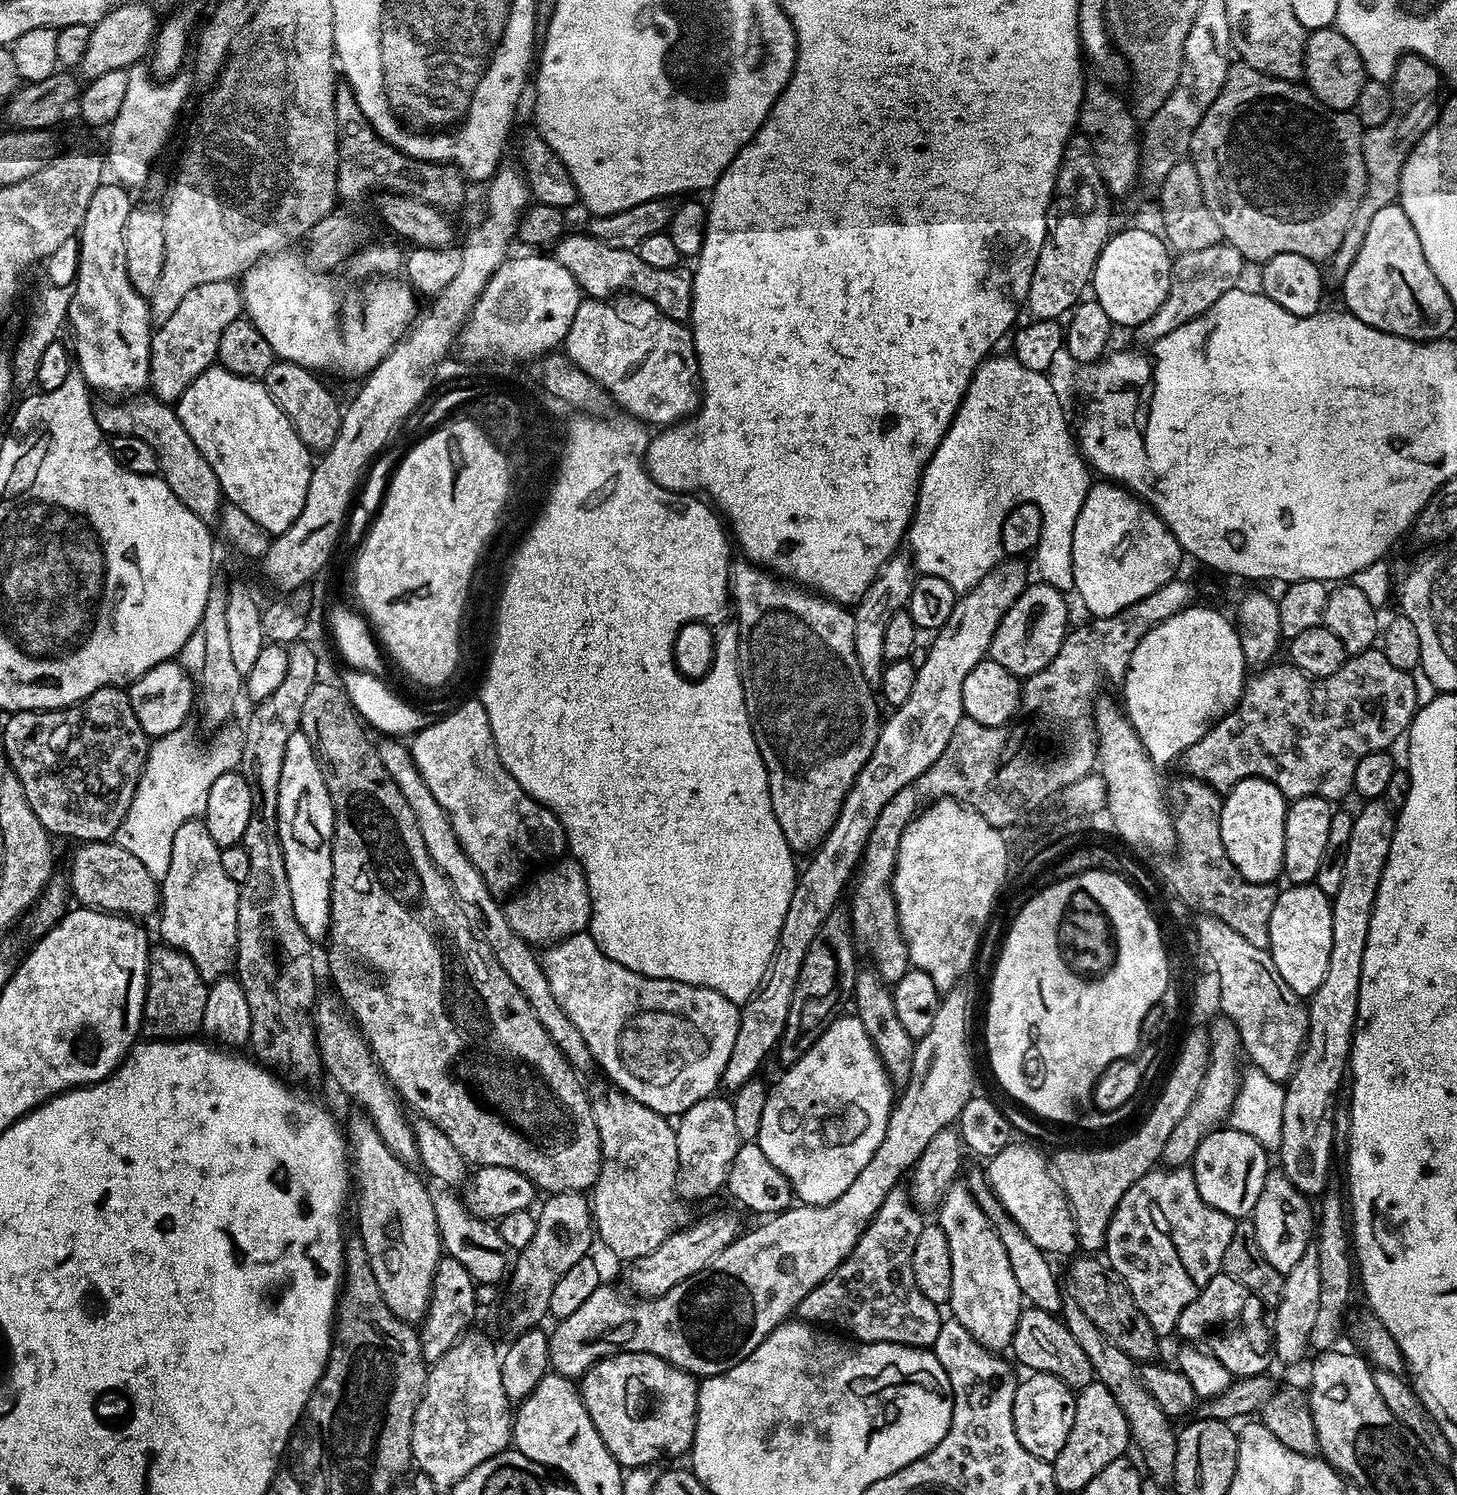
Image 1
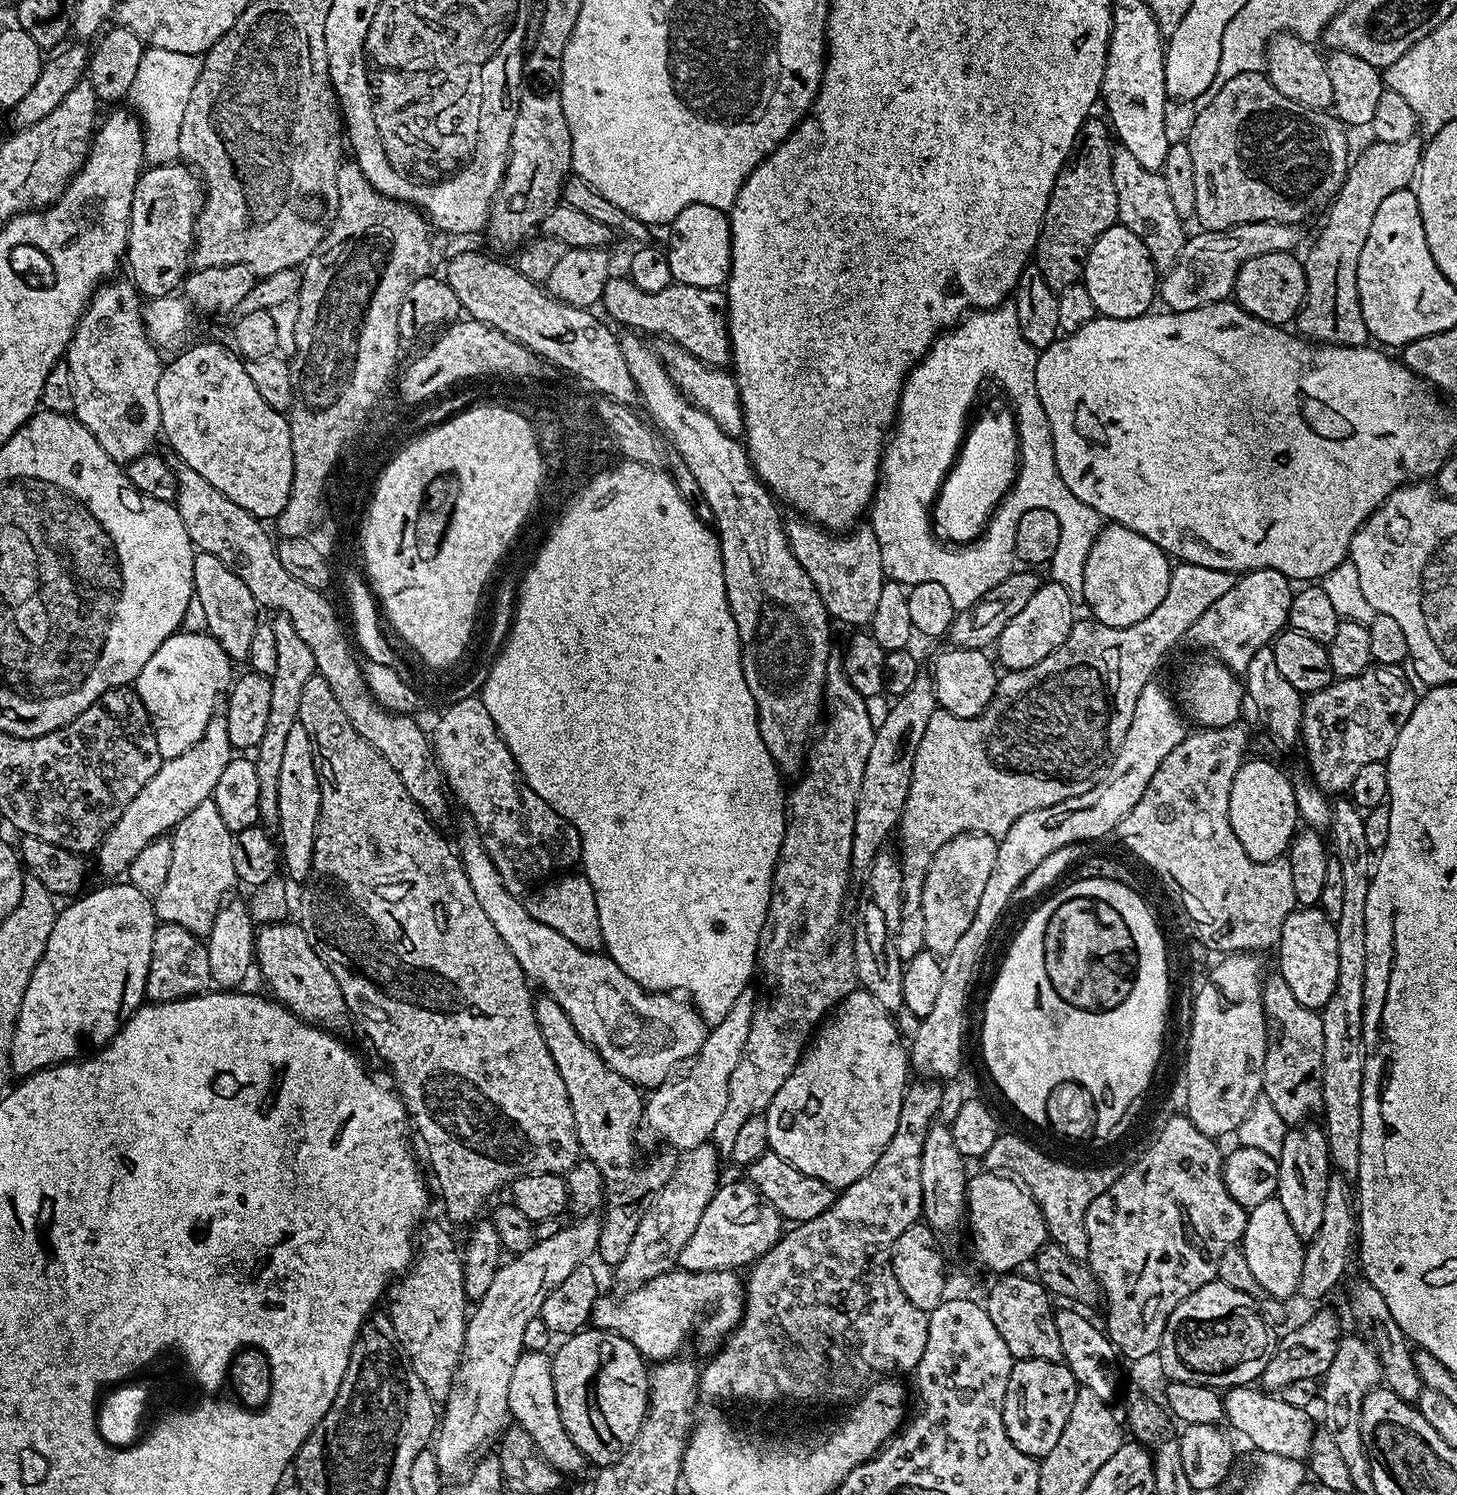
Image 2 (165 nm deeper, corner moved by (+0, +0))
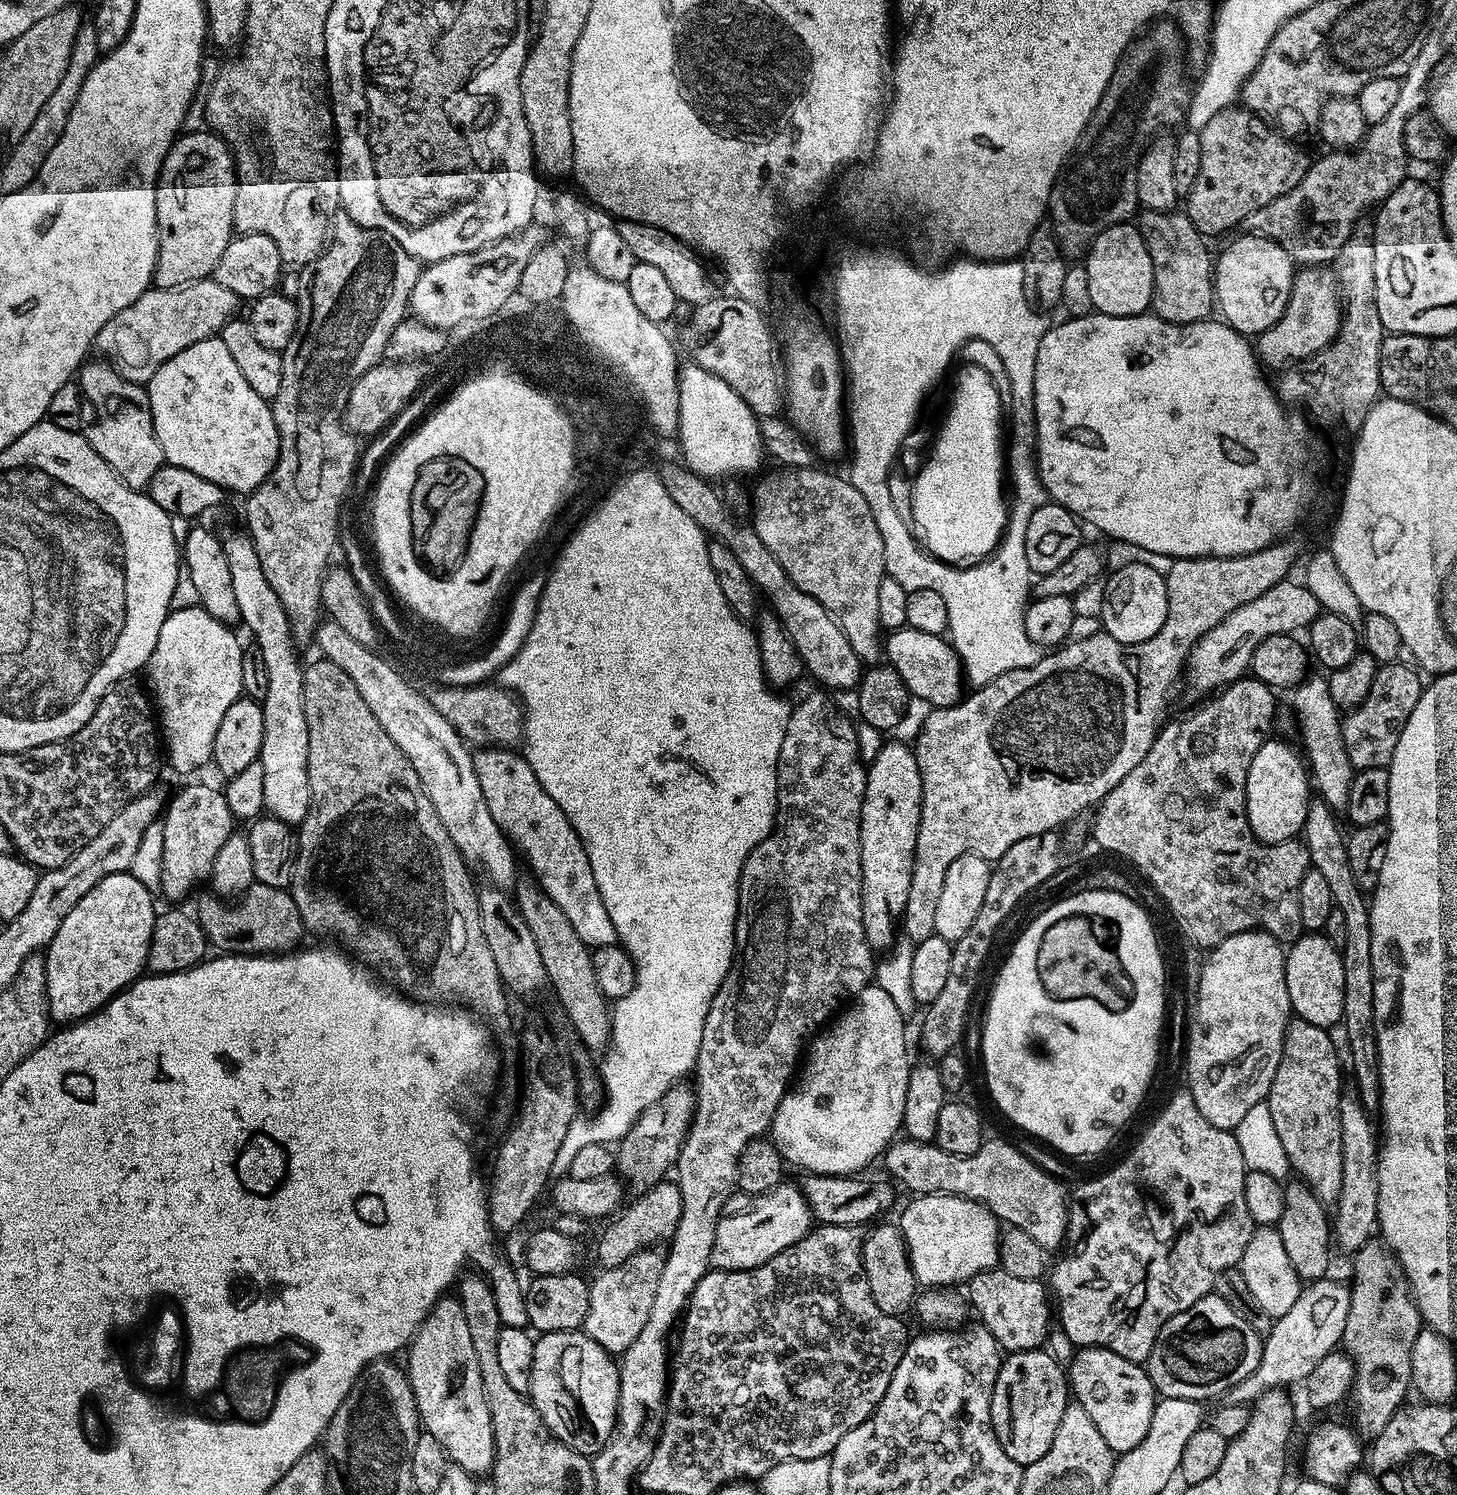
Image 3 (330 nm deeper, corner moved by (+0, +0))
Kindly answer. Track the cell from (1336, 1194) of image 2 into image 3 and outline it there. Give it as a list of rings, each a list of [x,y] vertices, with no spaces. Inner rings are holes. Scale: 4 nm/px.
[[[1355,1094],[1340,1097],[1342,1122],[1342,1184],[1330,1216],[1332,1238],[1337,1249],[1354,1254],[1377,1231],[1378,1184],[1376,1182],[1376,1153],[1378,1132],[1372,1129],[1370,1113]]]

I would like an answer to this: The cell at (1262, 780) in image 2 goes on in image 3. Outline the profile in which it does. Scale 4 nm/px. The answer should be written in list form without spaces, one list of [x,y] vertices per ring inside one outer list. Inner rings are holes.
[[[1265,739],[1246,774],[1246,818],[1263,844],[1281,844],[1303,833],[1310,803],[1310,773],[1305,757],[1284,740]]]

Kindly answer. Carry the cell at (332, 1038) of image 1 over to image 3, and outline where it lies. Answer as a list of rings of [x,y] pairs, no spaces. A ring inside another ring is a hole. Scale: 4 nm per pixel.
[[[254,882],[239,893],[236,905],[215,894],[207,895],[195,897],[194,915],[208,935],[209,945],[221,953],[283,954],[293,951],[301,943],[300,935],[305,935],[302,914],[298,914],[298,906],[294,906],[291,891]]]

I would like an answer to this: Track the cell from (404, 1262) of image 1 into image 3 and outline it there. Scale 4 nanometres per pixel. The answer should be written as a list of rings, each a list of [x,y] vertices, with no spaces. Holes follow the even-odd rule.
[[[445,1294],[436,1301],[407,1345],[407,1352],[408,1381],[423,1431],[442,1442],[455,1467],[473,1474],[491,1473],[496,1451],[490,1406],[486,1406],[486,1394],[482,1394],[482,1370],[478,1370],[466,1314],[455,1295]]]

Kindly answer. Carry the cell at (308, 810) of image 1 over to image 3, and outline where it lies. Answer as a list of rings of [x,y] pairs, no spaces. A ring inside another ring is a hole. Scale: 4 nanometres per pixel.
[[[247,531],[232,532],[229,536],[223,537],[224,549],[226,550],[226,562],[230,562],[230,579],[234,585],[234,595],[238,601],[238,614],[240,615],[240,624],[248,627],[252,631],[254,646],[258,650],[262,650],[262,658],[266,661],[266,678],[268,685],[266,686],[266,698],[262,701],[264,706],[264,737],[262,738],[262,746],[260,747],[260,759],[258,763],[262,766],[262,798],[264,799],[264,807],[267,815],[278,818],[282,822],[293,826],[299,826],[306,818],[308,807],[310,806],[310,786],[308,785],[308,727],[306,726],[306,714],[304,713],[304,668],[300,660],[296,657],[298,645],[292,639],[292,631],[290,630],[290,622],[286,618],[286,610],[282,610],[282,604],[278,602],[278,596],[274,594],[274,590],[270,587],[270,582],[266,582],[266,574],[262,574],[262,562],[258,562],[258,550],[254,550],[254,542]]]

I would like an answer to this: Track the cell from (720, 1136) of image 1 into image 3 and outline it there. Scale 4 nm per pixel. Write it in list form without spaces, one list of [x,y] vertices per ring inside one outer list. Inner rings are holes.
[[[645,1250],[626,1258],[622,1266],[603,1269],[601,1276],[590,1284],[590,1306],[582,1325],[583,1332],[608,1352],[623,1354],[630,1342],[642,1334],[642,1326],[646,1326],[650,1318],[664,1261],[665,1257],[661,1253],[659,1256],[656,1250]]]

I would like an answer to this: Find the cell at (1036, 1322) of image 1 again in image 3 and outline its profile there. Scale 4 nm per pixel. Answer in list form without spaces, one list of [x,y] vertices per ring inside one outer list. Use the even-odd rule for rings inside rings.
[[[997,1266],[989,1272],[979,1272],[973,1280],[967,1281],[967,1303],[971,1311],[978,1315],[979,1323],[996,1339],[1005,1353],[1034,1352],[1048,1336],[1048,1316],[1050,1320],[1050,1292],[1043,1288],[1040,1280],[1014,1278]]]

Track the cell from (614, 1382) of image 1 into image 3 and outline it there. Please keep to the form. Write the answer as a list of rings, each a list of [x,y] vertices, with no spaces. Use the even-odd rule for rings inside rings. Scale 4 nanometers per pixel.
[[[583,1330],[546,1332],[536,1340],[534,1366],[530,1370],[527,1395],[538,1410],[544,1425],[562,1443],[589,1458],[601,1452],[616,1430],[620,1410],[620,1370],[613,1353],[591,1340]]]

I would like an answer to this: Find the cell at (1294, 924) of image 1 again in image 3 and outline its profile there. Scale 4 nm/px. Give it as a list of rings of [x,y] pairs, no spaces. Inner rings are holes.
[[[1323,934],[1299,936],[1293,944],[1287,945],[1286,990],[1290,990],[1293,1013],[1299,1019],[1319,1028],[1335,1029],[1344,1019],[1342,998],[1346,986],[1346,974],[1340,957],[1341,949],[1328,941]]]

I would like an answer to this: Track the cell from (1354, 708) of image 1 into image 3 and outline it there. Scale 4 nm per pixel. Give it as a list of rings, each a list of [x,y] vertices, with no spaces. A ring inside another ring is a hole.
[[[1401,662],[1377,667],[1370,692],[1361,704],[1356,705],[1341,719],[1340,730],[1344,739],[1346,754],[1353,768],[1382,768],[1392,761],[1394,746],[1400,737],[1400,730],[1410,718],[1422,691],[1422,683],[1416,677],[1415,667],[1407,668]]]

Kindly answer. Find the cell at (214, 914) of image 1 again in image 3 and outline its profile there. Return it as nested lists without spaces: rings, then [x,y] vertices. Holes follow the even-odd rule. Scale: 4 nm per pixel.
[[[186,785],[167,803],[162,816],[162,896],[168,900],[184,900],[188,895],[191,897],[192,887],[199,880],[207,881],[211,877],[214,858],[218,858],[222,842],[226,842],[233,831],[234,817],[219,787]]]

